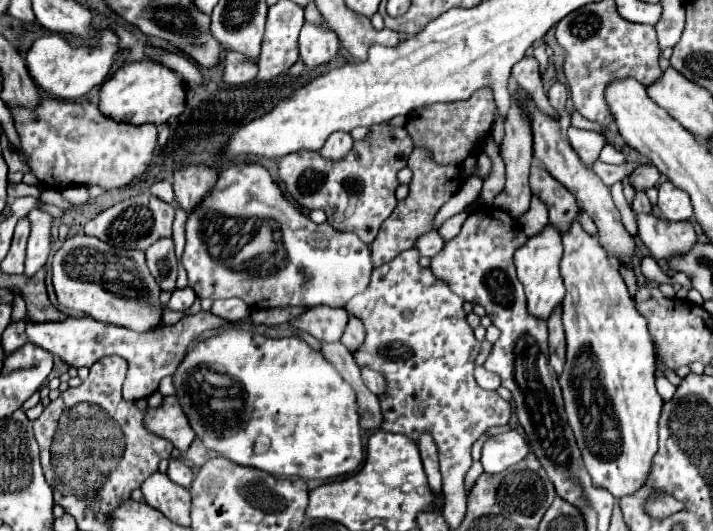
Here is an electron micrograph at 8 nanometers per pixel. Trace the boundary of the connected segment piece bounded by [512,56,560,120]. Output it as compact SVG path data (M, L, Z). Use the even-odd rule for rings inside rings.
M524 56L514 68L512 68L512 80L524 88L526 92L532 94L536 106L540 108L540 112L548 114L554 120L560 120L560 114L556 114L556 110L552 110L548 98L546 98L546 90L544 84L540 80L540 70L538 70L538 62L534 56Z

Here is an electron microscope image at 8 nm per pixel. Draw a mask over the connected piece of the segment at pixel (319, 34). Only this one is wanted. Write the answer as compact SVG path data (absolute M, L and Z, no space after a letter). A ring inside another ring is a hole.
M306 22L300 32L300 58L308 68L332 60L340 48L338 34L324 30L320 24Z

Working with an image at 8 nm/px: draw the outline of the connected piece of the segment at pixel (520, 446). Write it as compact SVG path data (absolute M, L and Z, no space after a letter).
M516 430L488 438L482 448L482 466L486 474L498 474L518 464L528 454L528 442Z

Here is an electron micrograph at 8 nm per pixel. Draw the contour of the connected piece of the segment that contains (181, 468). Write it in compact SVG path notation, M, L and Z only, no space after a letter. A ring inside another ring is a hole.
M170 460L170 466L168 466L168 472L166 474L168 474L168 478L172 482L176 482L182 488L190 488L192 478L194 478L190 466L186 466L182 460Z

